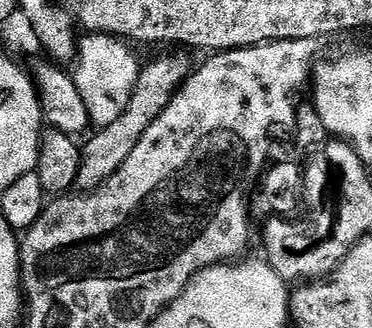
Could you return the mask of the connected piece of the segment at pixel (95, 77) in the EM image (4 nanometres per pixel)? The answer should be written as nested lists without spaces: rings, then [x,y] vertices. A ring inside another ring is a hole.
[[[87,34],[78,41],[77,55],[73,60],[73,75],[77,90],[81,90],[81,98],[85,98],[89,118],[96,129],[115,122],[125,110],[125,106],[129,106],[129,98],[139,77],[141,60],[126,46],[128,47],[122,39],[106,34]]]

